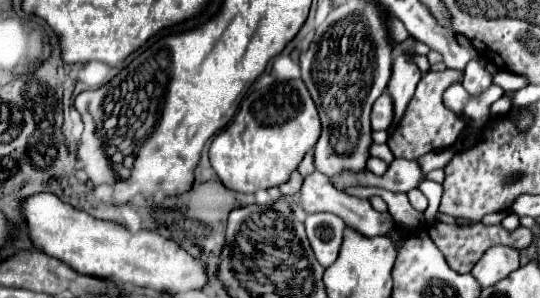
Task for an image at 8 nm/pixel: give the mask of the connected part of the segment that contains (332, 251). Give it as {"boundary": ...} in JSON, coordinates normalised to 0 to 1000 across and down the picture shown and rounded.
{"boundary":[[[585,711],[567,725],[567,785],[585,872],[607,899],[622,879],[637,799],[637,738],[615,711]]]}

